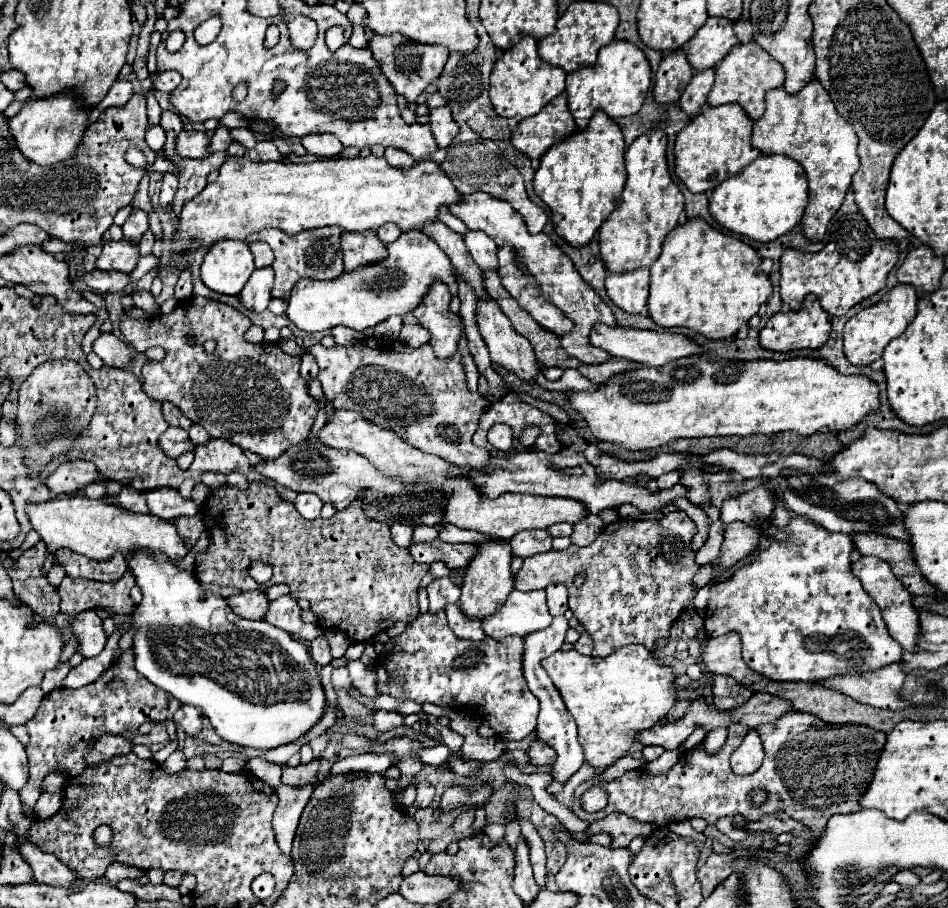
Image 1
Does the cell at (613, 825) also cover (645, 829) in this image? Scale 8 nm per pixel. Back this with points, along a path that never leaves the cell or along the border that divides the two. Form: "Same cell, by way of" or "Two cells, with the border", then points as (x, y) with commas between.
Same cell, by way of (629, 829)

